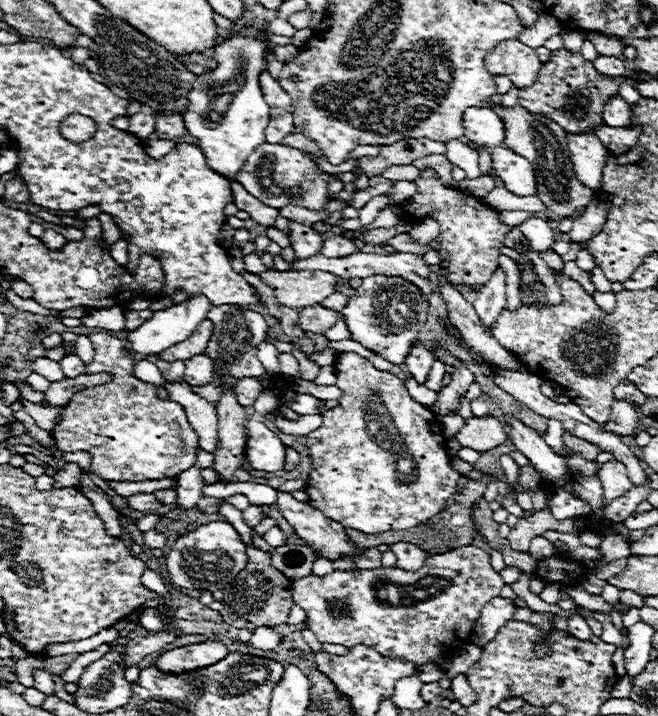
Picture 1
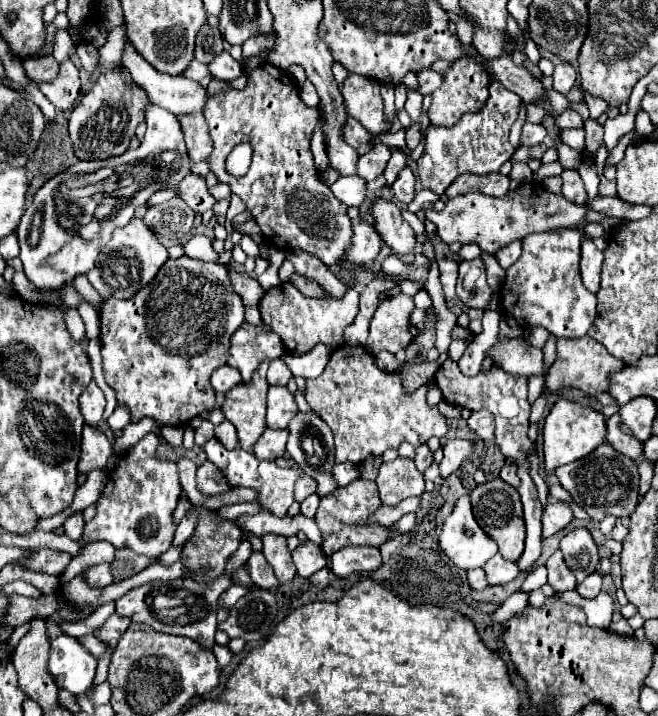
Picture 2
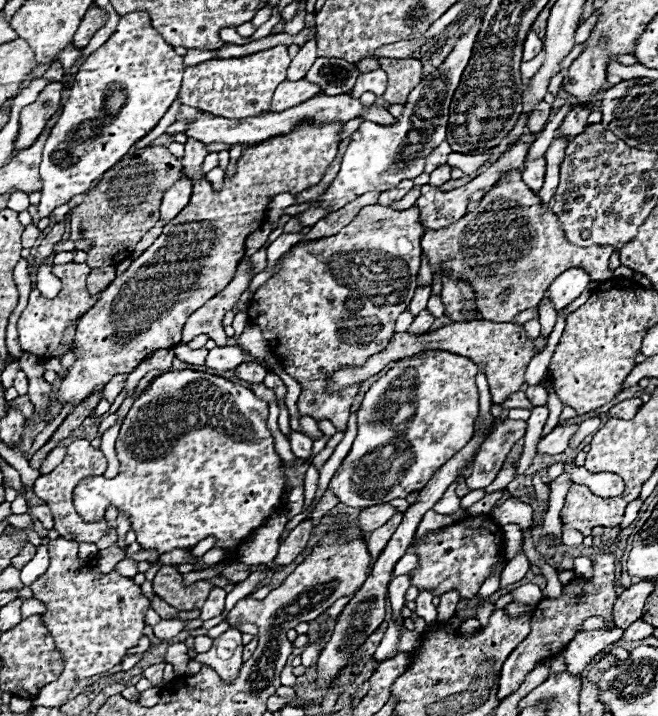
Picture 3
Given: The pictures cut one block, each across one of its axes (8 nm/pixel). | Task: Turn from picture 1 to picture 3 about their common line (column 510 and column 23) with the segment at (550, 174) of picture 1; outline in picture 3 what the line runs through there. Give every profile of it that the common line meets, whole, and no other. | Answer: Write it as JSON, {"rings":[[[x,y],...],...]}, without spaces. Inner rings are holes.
{"rings":[[[50,82],[38,96],[36,102],[28,104],[20,112],[20,136],[16,136],[14,150],[30,148],[40,132],[44,130],[46,122],[60,110],[60,94],[62,94],[62,82]]]}

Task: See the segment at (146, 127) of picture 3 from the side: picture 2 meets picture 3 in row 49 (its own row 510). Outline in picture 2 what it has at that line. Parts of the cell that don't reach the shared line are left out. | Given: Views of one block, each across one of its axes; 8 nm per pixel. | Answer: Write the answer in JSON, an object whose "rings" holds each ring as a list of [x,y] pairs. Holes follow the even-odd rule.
{"rings":[[[148,434],[122,454],[116,470],[108,474],[106,488],[100,496],[98,514],[84,528],[88,542],[106,540],[116,548],[130,548],[136,554],[156,558],[170,548],[176,526],[172,524],[172,512],[182,494],[176,464],[170,460],[158,460],[156,448],[160,444],[158,434]]]}

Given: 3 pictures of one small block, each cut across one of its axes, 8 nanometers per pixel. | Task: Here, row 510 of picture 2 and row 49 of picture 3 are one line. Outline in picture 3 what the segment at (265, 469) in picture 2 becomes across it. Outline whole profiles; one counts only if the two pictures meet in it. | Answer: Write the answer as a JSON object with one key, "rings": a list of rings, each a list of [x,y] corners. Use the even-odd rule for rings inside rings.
{"rings":[[[274,46],[244,58],[226,58],[226,60],[208,60],[184,70],[184,80],[180,88],[182,104],[210,112],[224,118],[250,118],[270,112],[270,102],[276,86],[286,80],[286,70],[290,66],[290,56],[286,46]]]}

